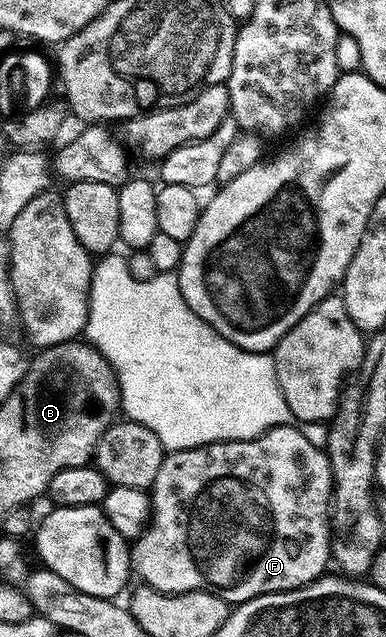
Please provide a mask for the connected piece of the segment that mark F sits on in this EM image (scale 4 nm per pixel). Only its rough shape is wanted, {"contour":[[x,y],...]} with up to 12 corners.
{"contour":[[283,424],[168,452],[130,568],[229,606],[332,552],[332,467]]}

